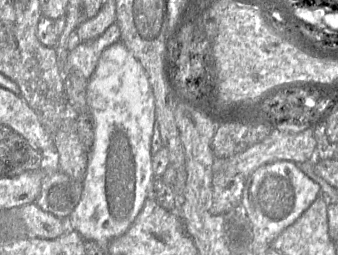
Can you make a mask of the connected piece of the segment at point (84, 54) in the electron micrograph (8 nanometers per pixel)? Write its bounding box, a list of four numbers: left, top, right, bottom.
[66,22,120,79]

